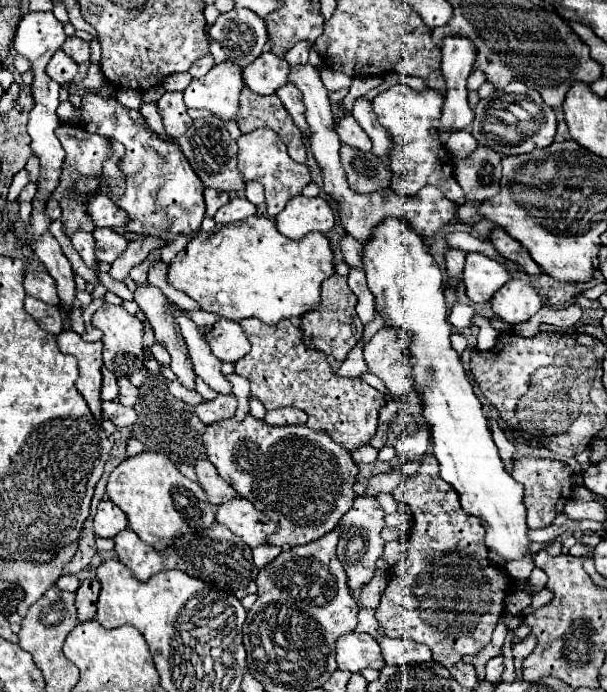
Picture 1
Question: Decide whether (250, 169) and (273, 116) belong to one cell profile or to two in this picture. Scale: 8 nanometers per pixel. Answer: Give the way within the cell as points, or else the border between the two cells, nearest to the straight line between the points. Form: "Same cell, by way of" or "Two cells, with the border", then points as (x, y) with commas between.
Two cells, with the border (244, 133), (262, 128), (272, 129), (277, 133), (279, 139), (285, 143), (286, 152), (288, 152), (289, 157), (297, 163), (305, 164)

